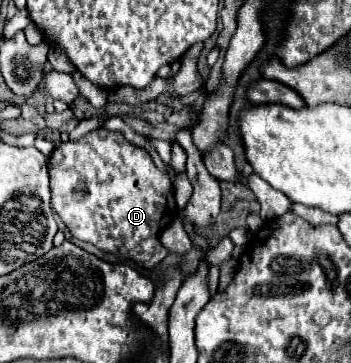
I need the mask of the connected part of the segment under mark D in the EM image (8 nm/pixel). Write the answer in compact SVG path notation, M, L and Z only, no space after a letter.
M97 129L87 133L79 141L67 141L55 147L49 159L49 177L53 209L59 213L61 221L67 225L73 237L89 241L105 253L133 259L145 269L153 269L167 255L167 249L161 245L159 235L177 217L175 189L171 175L167 171L161 171L153 163L149 151L145 151L143 147L129 143L121 133Z

